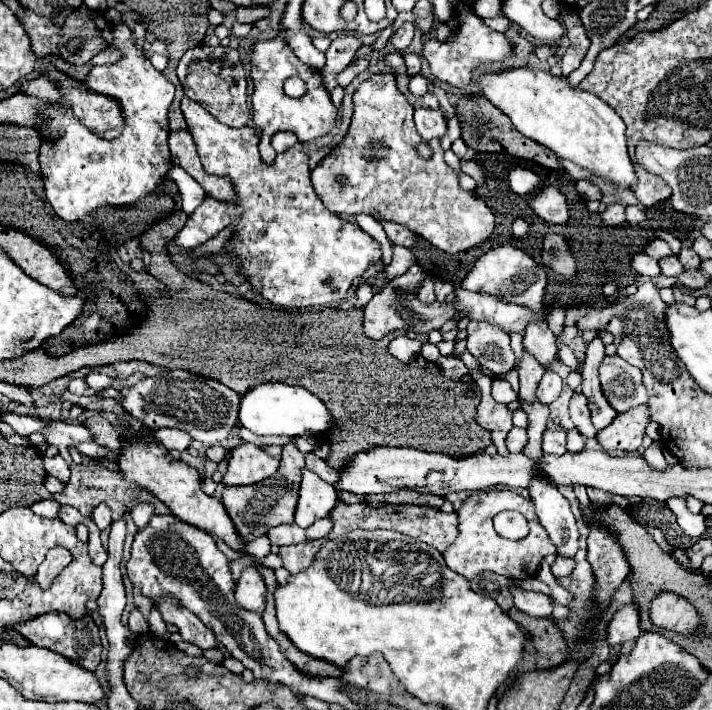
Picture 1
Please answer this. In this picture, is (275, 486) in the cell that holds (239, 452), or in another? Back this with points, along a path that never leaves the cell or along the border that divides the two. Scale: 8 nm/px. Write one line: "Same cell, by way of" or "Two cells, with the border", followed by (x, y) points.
Two cells, with the border (227, 487), (253, 485), (254, 483), (265, 481), (267, 478), (273, 477), (278, 472), (279, 461)

